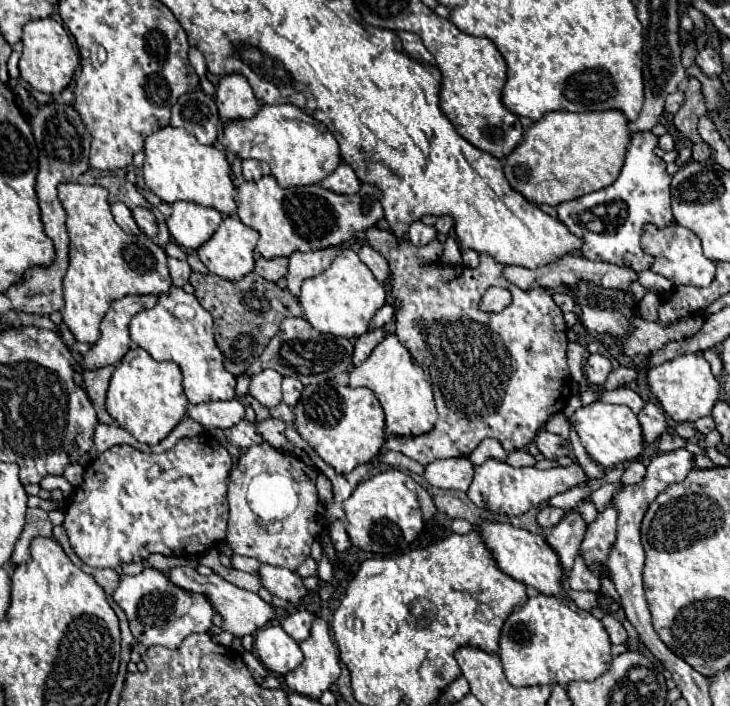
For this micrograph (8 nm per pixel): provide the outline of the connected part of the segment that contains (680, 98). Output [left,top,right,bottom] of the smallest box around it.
[666,89,684,115]

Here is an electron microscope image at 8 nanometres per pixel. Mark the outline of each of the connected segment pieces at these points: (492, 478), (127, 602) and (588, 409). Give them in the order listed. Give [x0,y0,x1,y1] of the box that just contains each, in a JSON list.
[[466,459,586,517],[114,567,216,649],[568,401,644,467]]

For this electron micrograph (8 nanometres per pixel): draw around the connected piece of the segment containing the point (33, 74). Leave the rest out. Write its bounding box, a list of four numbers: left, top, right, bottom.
[18,17,80,95]

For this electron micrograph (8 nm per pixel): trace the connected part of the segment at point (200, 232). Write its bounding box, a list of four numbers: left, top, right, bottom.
[166,201,222,251]

